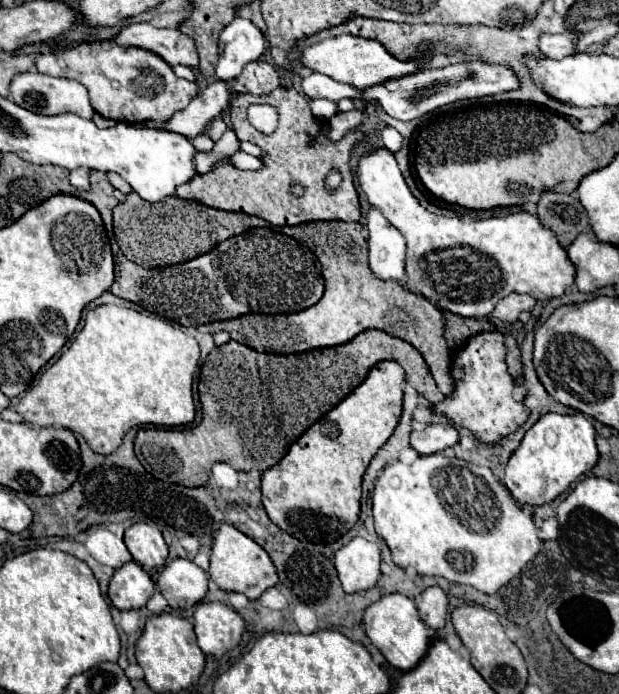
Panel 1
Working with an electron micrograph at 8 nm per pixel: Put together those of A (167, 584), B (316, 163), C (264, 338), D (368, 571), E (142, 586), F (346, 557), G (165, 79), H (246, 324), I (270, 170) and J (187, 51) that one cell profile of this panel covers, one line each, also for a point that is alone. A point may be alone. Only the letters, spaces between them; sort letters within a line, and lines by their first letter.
A
B I
C H
D F
E
G
J

